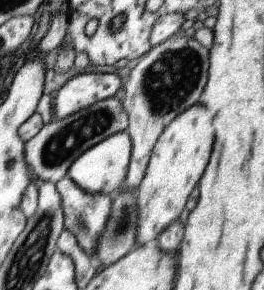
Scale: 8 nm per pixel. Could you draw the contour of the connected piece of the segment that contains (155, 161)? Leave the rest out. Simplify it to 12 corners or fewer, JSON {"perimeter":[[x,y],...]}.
{"perimeter":[[202,103],[159,133],[137,187],[135,245],[172,223],[212,147]]}

